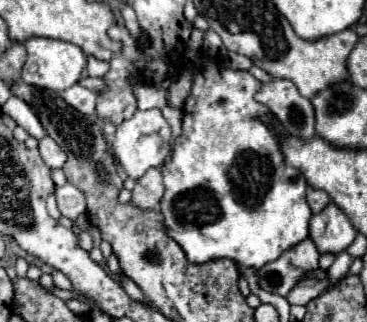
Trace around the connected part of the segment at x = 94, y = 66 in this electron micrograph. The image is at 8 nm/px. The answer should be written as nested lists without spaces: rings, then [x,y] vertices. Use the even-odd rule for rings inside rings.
[[[88,57],[88,75],[90,77],[104,77],[110,69],[110,63],[106,61],[98,61],[94,57]]]

